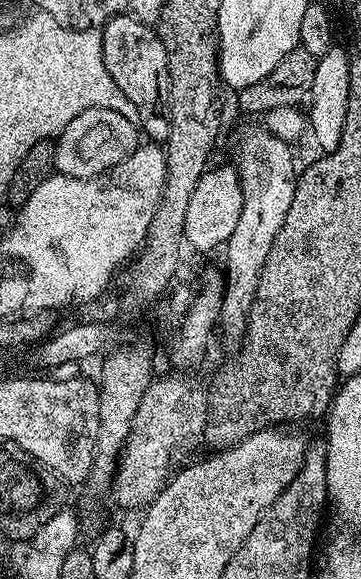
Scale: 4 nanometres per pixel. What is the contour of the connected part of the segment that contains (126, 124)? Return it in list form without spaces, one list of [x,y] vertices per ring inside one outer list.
[[[87,108],[87,112],[79,112],[79,116],[75,116],[75,120],[71,120],[71,124],[67,124],[67,128],[63,128],[63,132],[55,139],[56,173],[66,174],[72,178],[95,178],[99,174],[106,173],[137,149],[139,145],[137,134],[139,138],[138,127],[131,120],[127,120],[127,116],[111,112],[107,108]]]

